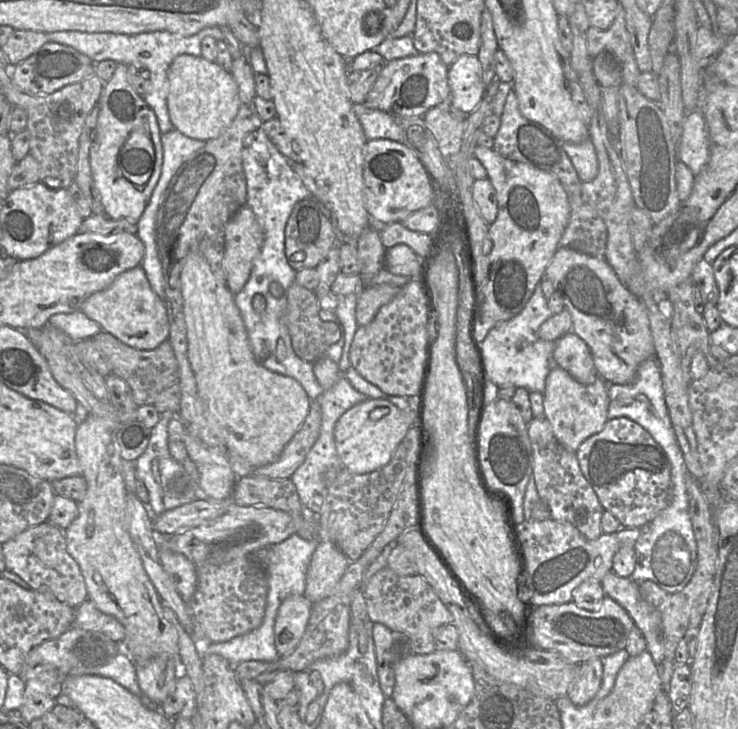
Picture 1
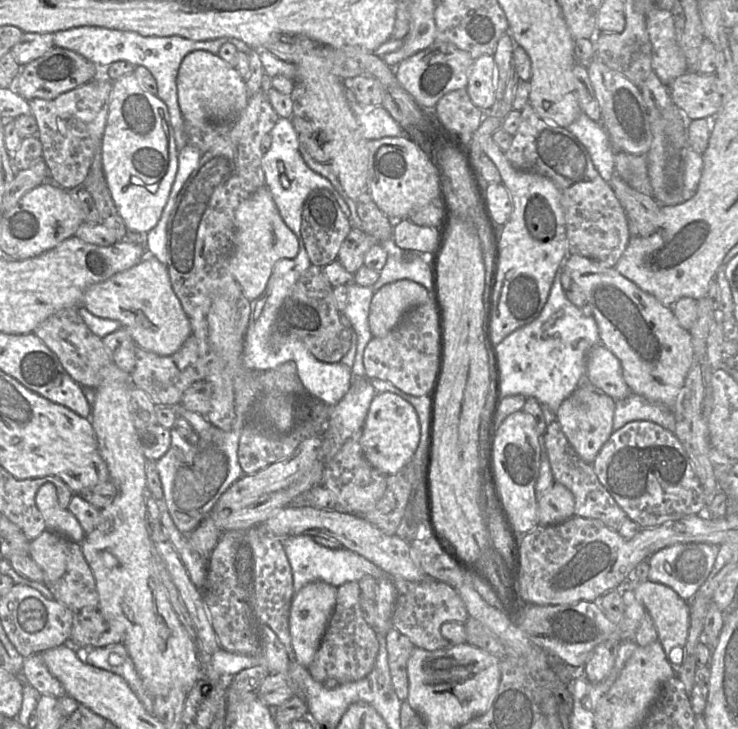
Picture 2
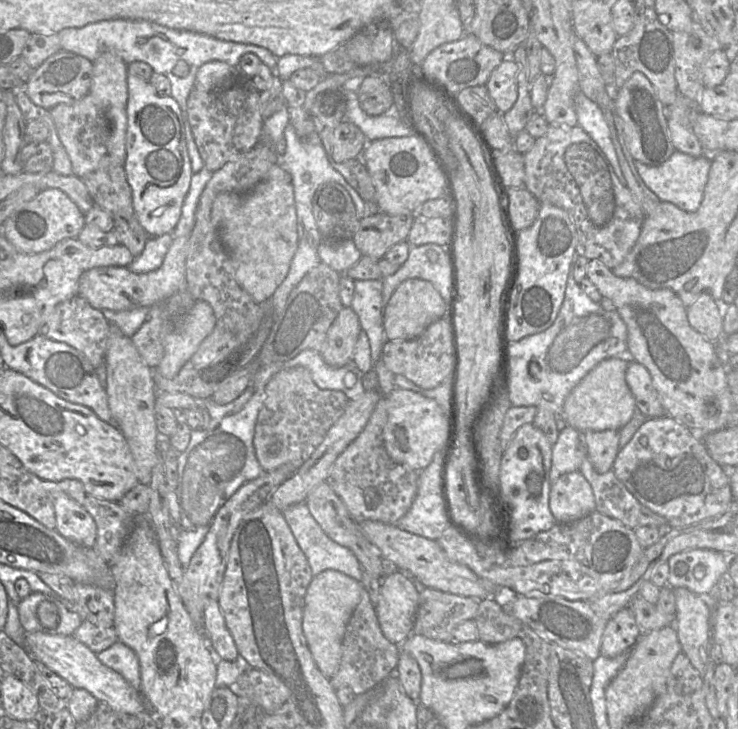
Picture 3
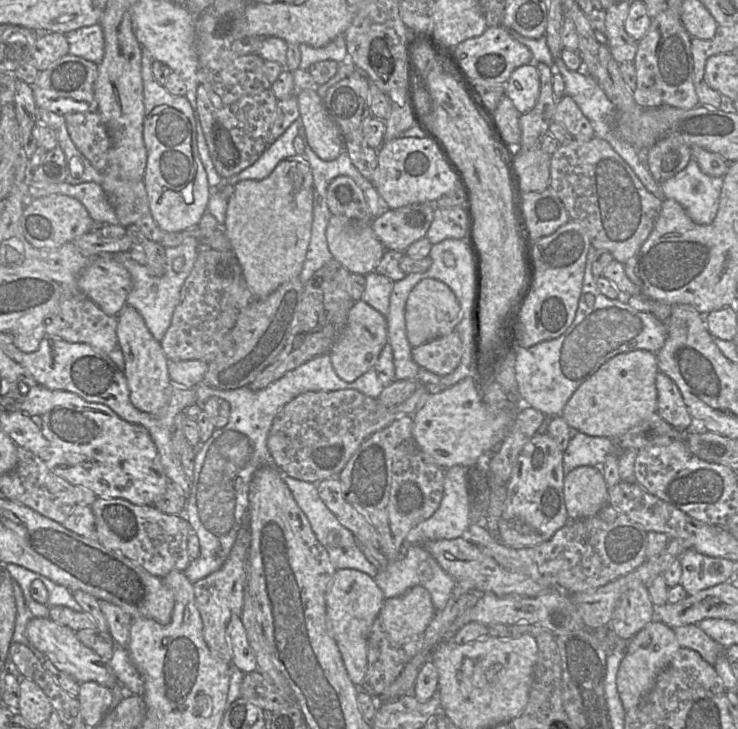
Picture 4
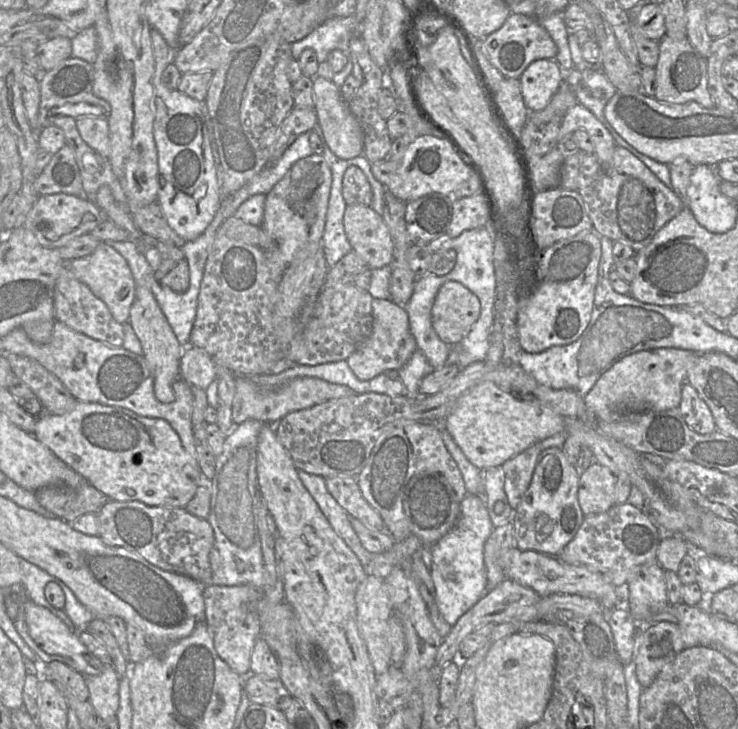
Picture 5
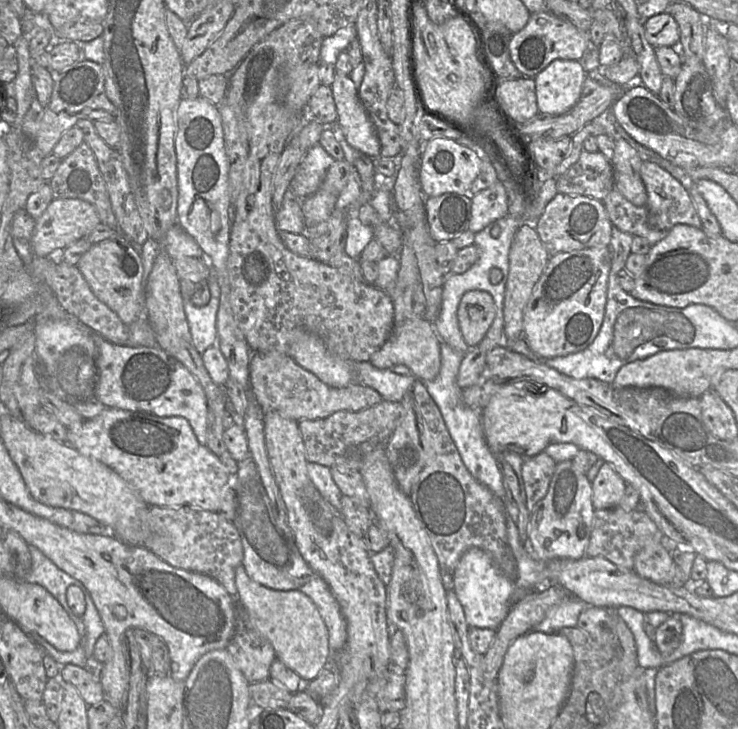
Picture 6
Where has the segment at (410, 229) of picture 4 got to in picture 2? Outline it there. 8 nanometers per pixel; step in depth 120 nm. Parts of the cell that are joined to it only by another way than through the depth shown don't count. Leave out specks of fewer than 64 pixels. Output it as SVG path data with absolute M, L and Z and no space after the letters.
M352 228L337 254L339 262L347 271L355 273L363 267L367 251L378 241L360 229Z

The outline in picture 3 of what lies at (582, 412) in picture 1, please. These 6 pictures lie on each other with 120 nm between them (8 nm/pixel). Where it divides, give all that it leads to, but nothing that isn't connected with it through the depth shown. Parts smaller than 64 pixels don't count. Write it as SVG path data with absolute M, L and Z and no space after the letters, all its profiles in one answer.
M589 431L584 433L587 459L601 474L612 470L613 464L620 450L619 431Z

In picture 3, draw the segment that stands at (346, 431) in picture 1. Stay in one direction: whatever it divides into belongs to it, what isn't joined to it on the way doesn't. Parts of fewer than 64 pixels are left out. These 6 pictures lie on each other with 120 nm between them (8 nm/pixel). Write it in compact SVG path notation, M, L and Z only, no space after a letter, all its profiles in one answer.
M396 388L383 395L383 397L386 400L387 410L387 422L383 430L383 441L386 451L393 461L413 470L421 471L431 463L438 451L442 451L445 458L449 457L455 438L455 409L453 400L450 412L445 412L435 400L412 390Z

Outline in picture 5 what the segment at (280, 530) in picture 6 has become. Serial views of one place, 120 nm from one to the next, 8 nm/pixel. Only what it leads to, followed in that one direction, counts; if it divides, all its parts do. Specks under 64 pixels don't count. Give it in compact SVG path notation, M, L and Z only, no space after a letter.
M246 420L228 435L217 458L209 514L205 518L213 528L214 546L210 552L209 584L220 586L251 585L263 591L277 582L276 530L257 479L258 436L264 423Z

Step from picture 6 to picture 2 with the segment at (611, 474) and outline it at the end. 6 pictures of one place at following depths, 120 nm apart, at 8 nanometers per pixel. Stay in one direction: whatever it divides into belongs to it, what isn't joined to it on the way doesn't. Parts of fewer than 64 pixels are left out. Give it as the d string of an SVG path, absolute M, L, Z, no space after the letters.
M553 485L538 497L538 518L540 525L560 524L574 517L575 499L572 492L564 485Z

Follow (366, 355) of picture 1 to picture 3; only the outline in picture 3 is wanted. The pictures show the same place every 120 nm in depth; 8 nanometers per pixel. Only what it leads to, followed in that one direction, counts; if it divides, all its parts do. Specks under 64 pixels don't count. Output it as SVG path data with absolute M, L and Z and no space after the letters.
M446 317L430 324L418 337L411 340L388 340L384 342L380 361L395 376L402 375L423 389L432 389L439 386L457 367L457 342L456 335Z

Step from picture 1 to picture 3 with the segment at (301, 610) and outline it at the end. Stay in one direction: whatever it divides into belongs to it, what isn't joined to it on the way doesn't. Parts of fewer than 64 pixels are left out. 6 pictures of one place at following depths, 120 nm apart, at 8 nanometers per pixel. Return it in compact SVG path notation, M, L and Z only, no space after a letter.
M326 570L309 584L303 611L303 633L319 670L328 678L337 671L347 624L361 599L362 583L337 570Z

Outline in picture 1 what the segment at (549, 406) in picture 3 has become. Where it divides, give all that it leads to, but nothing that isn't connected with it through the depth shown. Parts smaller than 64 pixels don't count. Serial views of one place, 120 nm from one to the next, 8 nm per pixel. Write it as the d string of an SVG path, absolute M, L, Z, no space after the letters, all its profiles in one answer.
M538 284L524 309L515 317L496 325L478 345L486 381L492 382L497 387L509 385L543 394L546 378L555 367L553 362L555 341L542 340L538 336L538 329L552 315L543 290Z

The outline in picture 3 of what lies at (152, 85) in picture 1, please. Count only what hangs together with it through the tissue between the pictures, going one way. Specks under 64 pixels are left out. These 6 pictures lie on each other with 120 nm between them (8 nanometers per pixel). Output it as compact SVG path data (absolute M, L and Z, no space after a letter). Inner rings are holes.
M111 19L87 24L83 27L66 28L57 36L61 49L85 57L92 63L104 51L111 51L119 56L126 64L146 62L155 73L165 75L171 83L171 97L179 104L182 118L187 119L187 102L194 88L197 70L206 62L222 61L231 66L237 66L240 58L249 53L257 56L270 69L275 69L277 57L266 48L220 40L205 34L185 30L171 29L150 21ZM178 62L188 65L186 76L177 76L173 70Z

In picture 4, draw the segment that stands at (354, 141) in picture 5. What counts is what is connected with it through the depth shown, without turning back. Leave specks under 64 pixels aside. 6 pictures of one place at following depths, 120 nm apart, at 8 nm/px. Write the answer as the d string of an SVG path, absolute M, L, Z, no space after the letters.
M306 89L297 92L296 99L307 145L325 161L336 159L344 151L343 139L326 112L322 97L316 90Z

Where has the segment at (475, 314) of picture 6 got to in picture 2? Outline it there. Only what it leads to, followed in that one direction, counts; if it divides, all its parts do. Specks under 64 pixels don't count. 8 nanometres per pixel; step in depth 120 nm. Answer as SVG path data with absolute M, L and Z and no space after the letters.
M400 279L389 283L375 291L369 309L368 323L373 337L384 337L400 322L403 315L410 309L432 301L435 311L438 311L438 297L431 289L429 292L423 285L408 279Z

